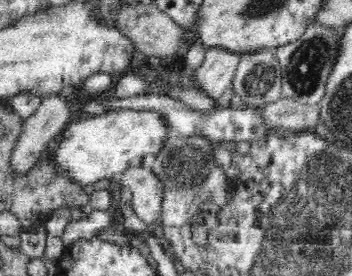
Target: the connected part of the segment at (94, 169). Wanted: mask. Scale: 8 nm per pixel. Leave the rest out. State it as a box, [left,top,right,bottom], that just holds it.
[56,107,173,187]

